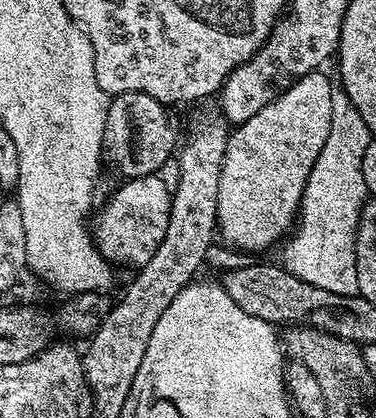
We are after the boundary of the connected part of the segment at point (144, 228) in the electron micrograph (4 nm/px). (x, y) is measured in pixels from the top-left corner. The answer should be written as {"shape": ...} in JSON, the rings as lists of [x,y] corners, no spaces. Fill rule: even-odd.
{"shape":[[[151,174],[145,178],[130,178],[123,183],[116,195],[100,210],[100,215],[91,223],[93,241],[101,256],[108,262],[120,266],[139,268],[158,252],[162,236],[166,236],[166,224],[170,224],[172,196],[162,184],[159,176]]]}

